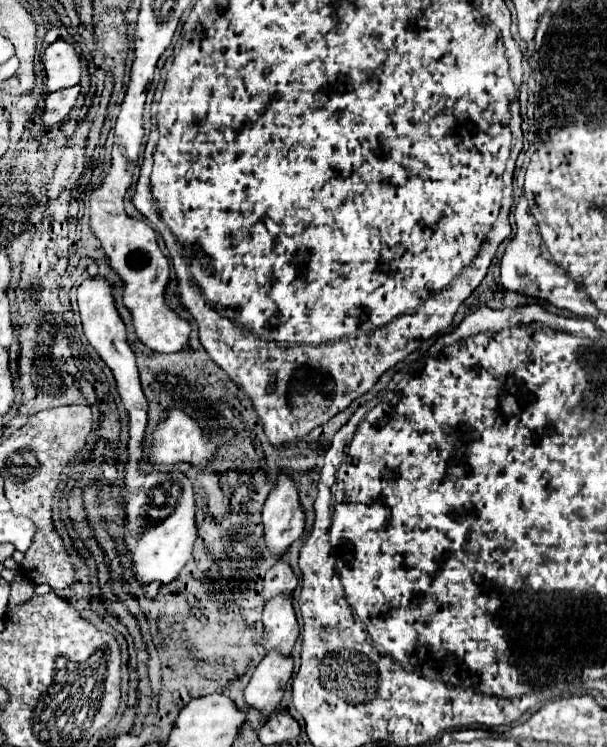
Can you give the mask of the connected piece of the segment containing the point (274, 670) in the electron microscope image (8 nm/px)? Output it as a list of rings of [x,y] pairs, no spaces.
[[[269,652],[257,670],[253,672],[247,688],[245,702],[249,708],[259,710],[263,716],[279,710],[285,686],[293,674],[293,658],[285,658],[279,652]]]

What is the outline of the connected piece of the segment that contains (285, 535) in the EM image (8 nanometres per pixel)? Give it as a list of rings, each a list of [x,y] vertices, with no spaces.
[[[279,476],[277,486],[271,490],[263,508],[265,548],[269,554],[281,558],[287,548],[303,536],[305,512],[289,476]]]

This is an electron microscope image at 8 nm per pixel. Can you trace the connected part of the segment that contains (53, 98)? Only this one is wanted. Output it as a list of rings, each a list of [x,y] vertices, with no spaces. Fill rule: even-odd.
[[[79,86],[47,94],[43,116],[41,116],[43,126],[53,126],[53,124],[59,124],[61,120],[65,120],[73,108],[77,96],[79,96]]]

